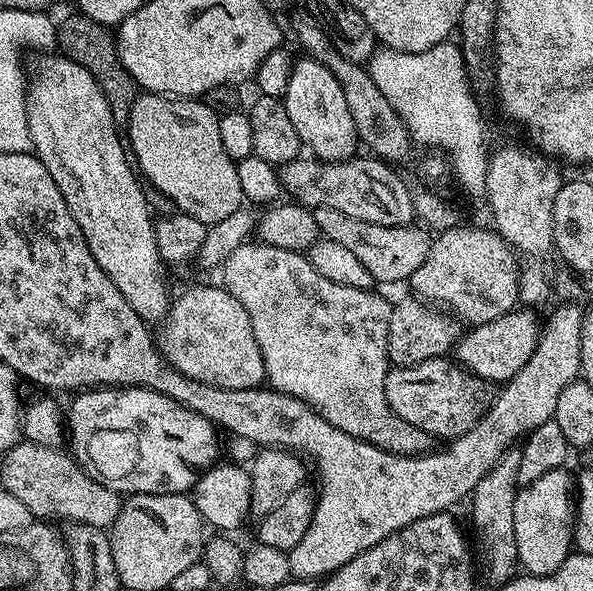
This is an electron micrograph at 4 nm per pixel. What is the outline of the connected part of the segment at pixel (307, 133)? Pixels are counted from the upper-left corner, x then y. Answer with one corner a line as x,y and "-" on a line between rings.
305,56
294,61
291,80
287,80
287,92
283,99
287,108
287,116
291,116
291,124
295,124
295,132
299,132
302,147
312,157
323,162
346,162
358,153
359,139
355,132
355,120
351,120
351,111
347,108
347,99
343,97
343,88
339,88
339,80
331,76
331,72
315,59

